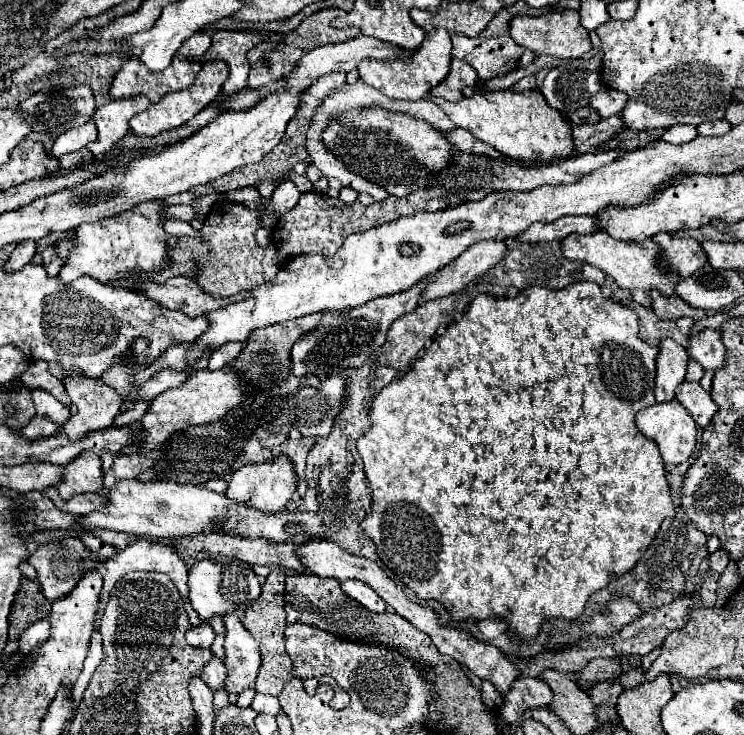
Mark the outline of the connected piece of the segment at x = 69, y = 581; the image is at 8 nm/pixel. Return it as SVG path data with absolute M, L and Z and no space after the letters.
M68 537L68 539L60 539L54 543L44 543L40 545L30 557L28 563L36 569L36 581L40 583L40 589L44 593L44 597L52 603L56 599L62 599L64 595L68 595L72 591L72 587L76 587L76 583L92 569L98 569L102 563L98 561L98 557L92 555L90 549L84 547L84 543L76 537Z

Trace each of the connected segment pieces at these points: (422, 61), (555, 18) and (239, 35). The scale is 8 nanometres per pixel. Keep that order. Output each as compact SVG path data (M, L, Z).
M434 29L432 33L426 35L424 43L418 47L414 57L410 59L398 59L398 61L376 61L376 59L364 59L358 67L360 79L382 91L390 99L408 99L408 101L418 101L430 93L432 87L440 85L448 71L450 71L450 61L452 61L452 43L450 35L446 29Z
M552 9L550 13L540 15L540 17L516 15L510 21L510 35L518 45L534 51L536 55L550 55L550 57L558 57L558 59L578 59L578 57L592 51L588 31L580 25L578 11L558 13Z
M214 31L212 33L212 45L206 57L220 59L228 65L230 75L222 87L226 95L234 95L246 87L248 71L250 71L246 53L248 49L268 39L270 39L268 31Z

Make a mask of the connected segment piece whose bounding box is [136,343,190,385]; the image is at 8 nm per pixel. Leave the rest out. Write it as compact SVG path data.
M190 343L168 347L166 353L162 353L162 357L160 357L156 363L152 363L148 369L144 369L144 371L140 371L140 373L136 375L136 385L148 381L148 379L150 379L154 373L158 373L162 367L174 367L174 369L180 369L180 371L182 371L182 369L188 369L188 361L186 361L186 351L188 351L188 347L190 347Z

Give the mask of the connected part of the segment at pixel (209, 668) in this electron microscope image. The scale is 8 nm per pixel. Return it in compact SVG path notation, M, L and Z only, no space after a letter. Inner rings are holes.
M212 655L212 659L204 665L204 671L200 675L204 679L204 683L212 689L212 691L218 691L218 689L224 689L224 677L226 677L226 667L224 667L224 661L218 659L216 655Z

